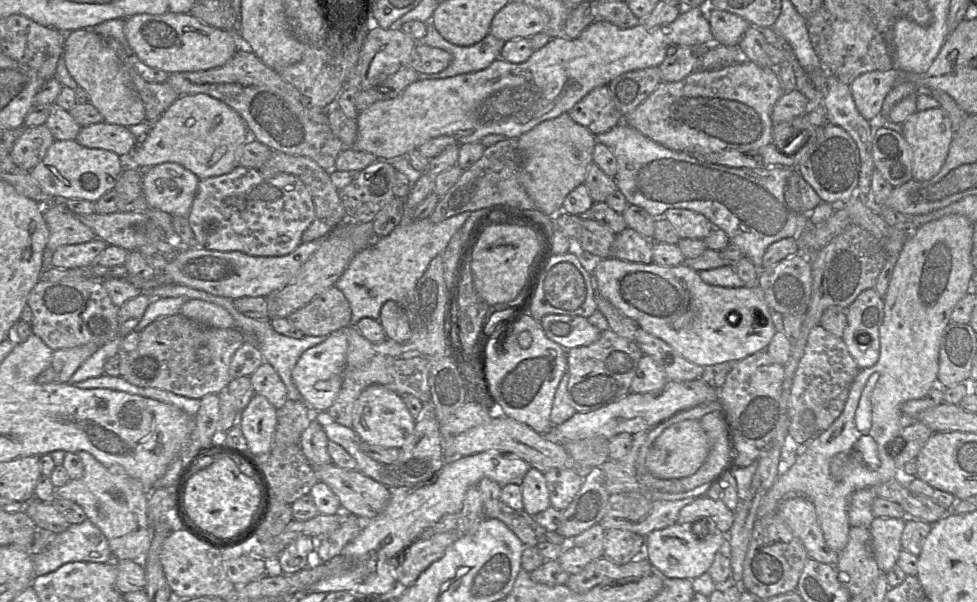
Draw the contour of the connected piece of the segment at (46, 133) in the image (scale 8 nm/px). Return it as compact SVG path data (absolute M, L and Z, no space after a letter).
M45 124L24 127L9 155L19 168L30 171L44 159L54 141L55 138Z

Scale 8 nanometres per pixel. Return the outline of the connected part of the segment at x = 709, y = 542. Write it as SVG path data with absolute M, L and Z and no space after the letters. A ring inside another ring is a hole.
M675 523L675 524L668 526L666 528L654 530L654 531L650 532L645 537L644 556L649 560L649 562L651 563L651 565L653 567L657 568L667 578L679 578L679 579L689 579L689 580L696 579L699 576L701 576L703 573L708 572L707 570L711 567L711 565L714 561L715 554L717 553L721 544L723 543L723 541L726 538L726 534L723 534L723 533L720 533L719 531L717 531L716 527L715 527L715 534L705 536L706 535L705 533L698 532L699 528L701 528L701 531L705 531L705 530L702 530L702 527L703 527L702 523L688 523L688 524Z

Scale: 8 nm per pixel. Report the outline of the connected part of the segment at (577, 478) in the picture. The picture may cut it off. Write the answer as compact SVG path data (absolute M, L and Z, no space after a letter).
M553 468L544 473L551 506L564 511L582 487L584 478L574 469Z

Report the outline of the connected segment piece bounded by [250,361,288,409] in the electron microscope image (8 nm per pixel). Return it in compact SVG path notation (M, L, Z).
M263 362L251 375L250 380L256 394L262 395L276 408L284 406L288 392L276 370Z

